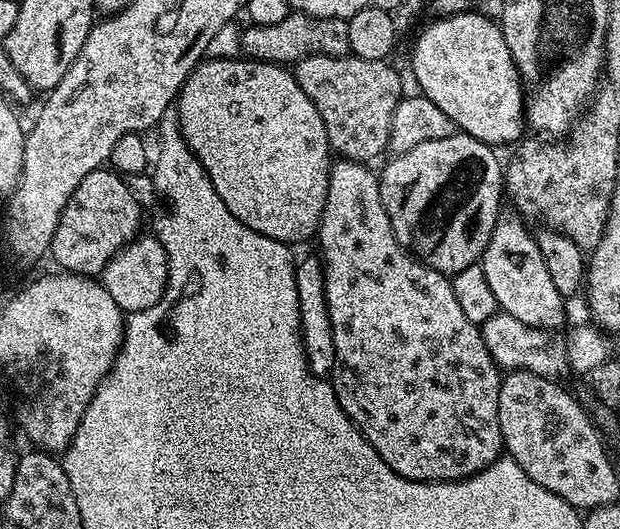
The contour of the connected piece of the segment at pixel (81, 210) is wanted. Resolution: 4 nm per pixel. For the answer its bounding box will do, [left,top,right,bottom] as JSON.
[48,167,144,275]

